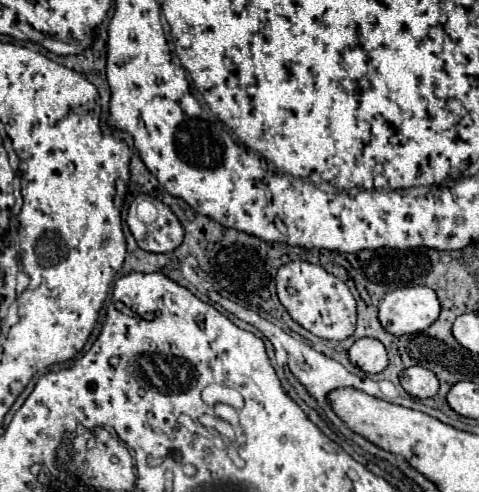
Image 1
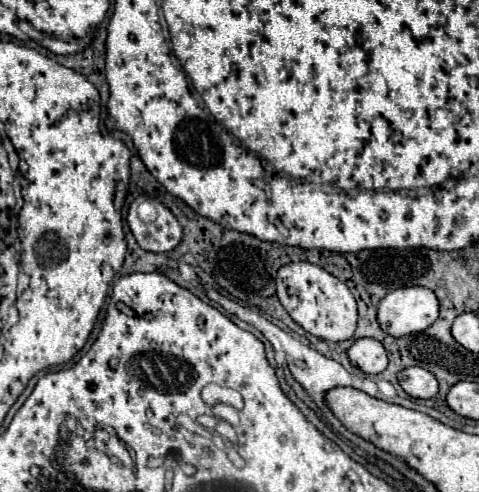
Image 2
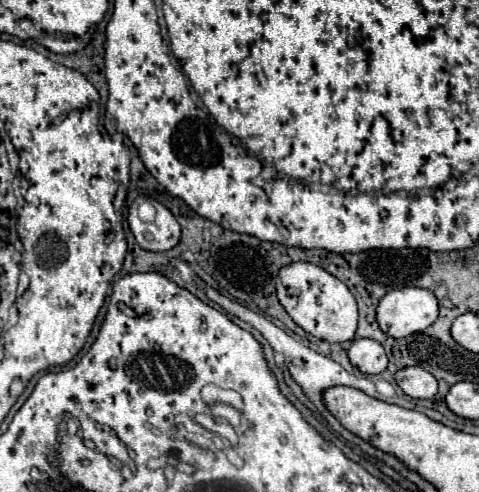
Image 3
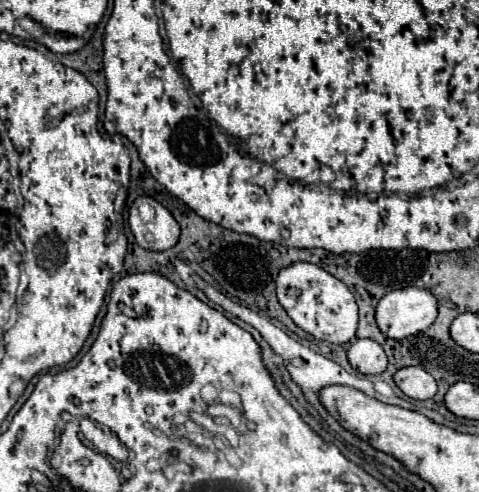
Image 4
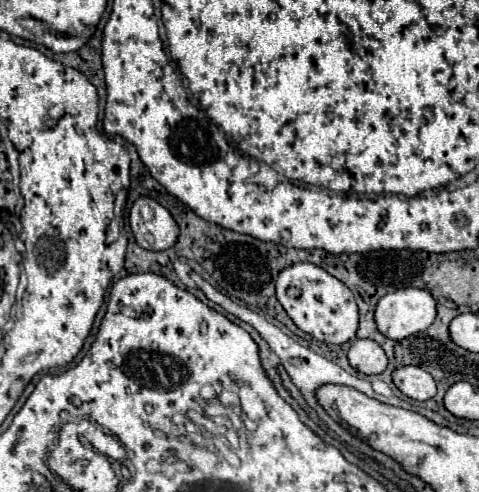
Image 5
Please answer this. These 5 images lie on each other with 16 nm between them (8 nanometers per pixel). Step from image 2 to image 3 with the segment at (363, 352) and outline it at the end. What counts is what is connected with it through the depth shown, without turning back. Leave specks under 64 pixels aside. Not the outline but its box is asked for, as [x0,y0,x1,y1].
[348,338,388,374]

